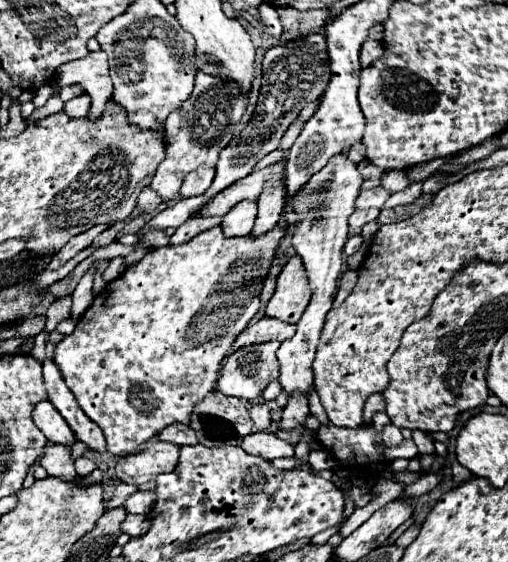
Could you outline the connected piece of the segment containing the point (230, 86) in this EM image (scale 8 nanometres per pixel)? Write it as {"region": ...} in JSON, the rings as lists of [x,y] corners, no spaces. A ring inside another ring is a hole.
{"region":[[[197,72],[197,76],[195,76],[195,88],[193,88],[191,96],[181,104],[181,108],[175,108],[167,116],[167,122],[165,122],[165,130],[167,130],[165,160],[157,166],[157,172],[151,178],[149,188],[153,188],[161,196],[163,202],[169,202],[169,200],[173,200],[179,194],[179,186],[181,186],[183,178],[187,176],[187,172],[197,170],[199,166],[211,166],[213,168],[215,162],[217,162],[219,152],[231,142],[233,128],[241,120],[241,116],[245,112],[245,106],[247,106],[247,96],[241,92],[241,88],[237,84],[223,82],[219,78],[213,78],[213,76],[207,76],[207,74]]]}

